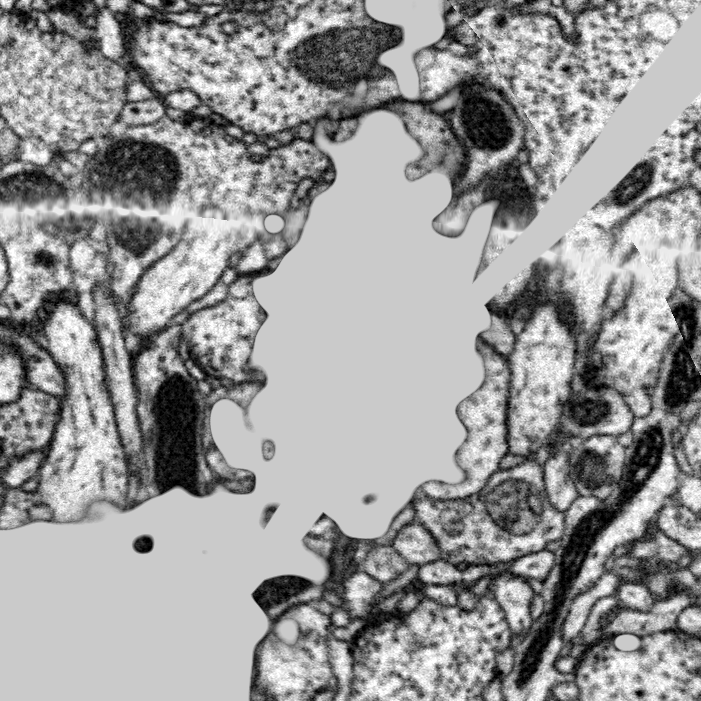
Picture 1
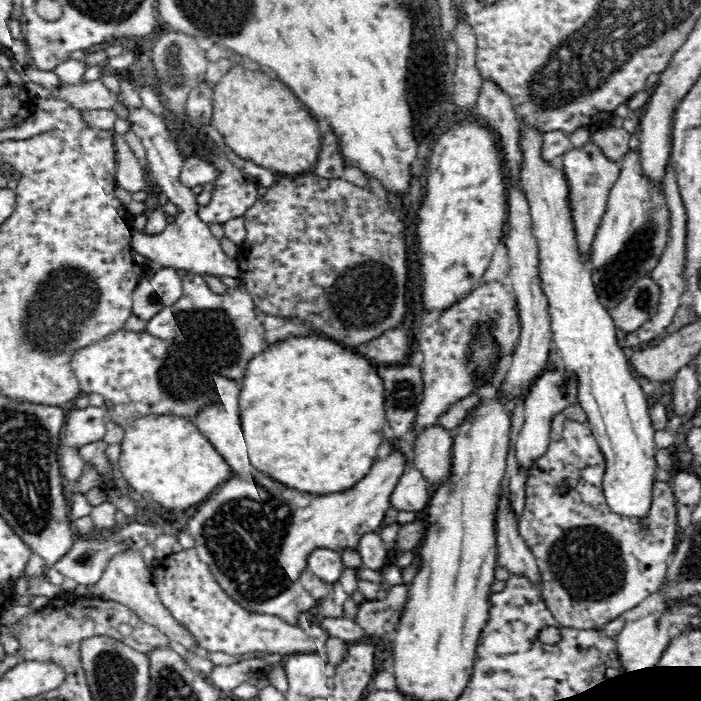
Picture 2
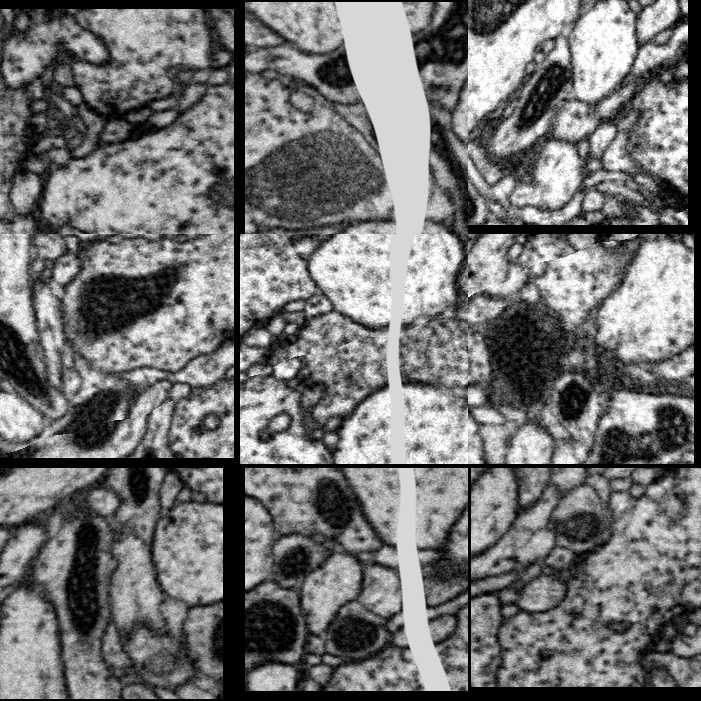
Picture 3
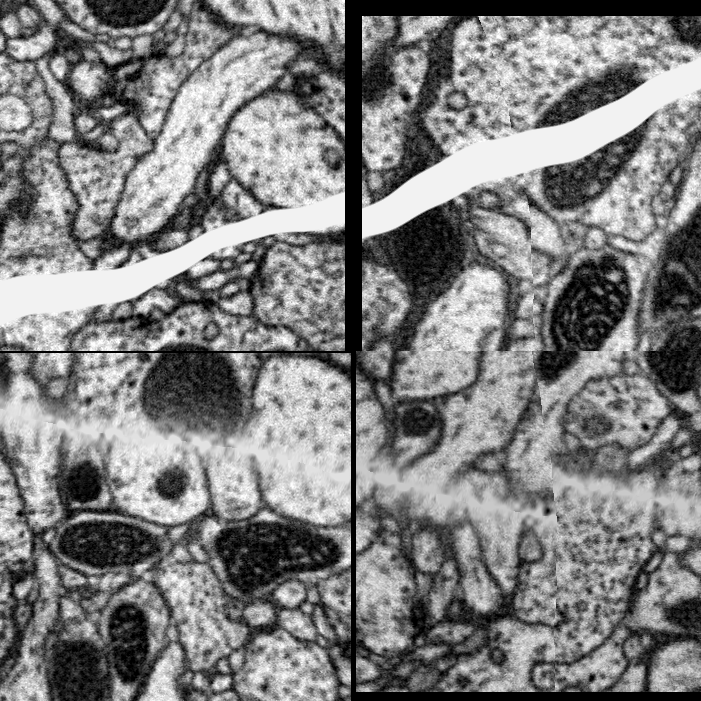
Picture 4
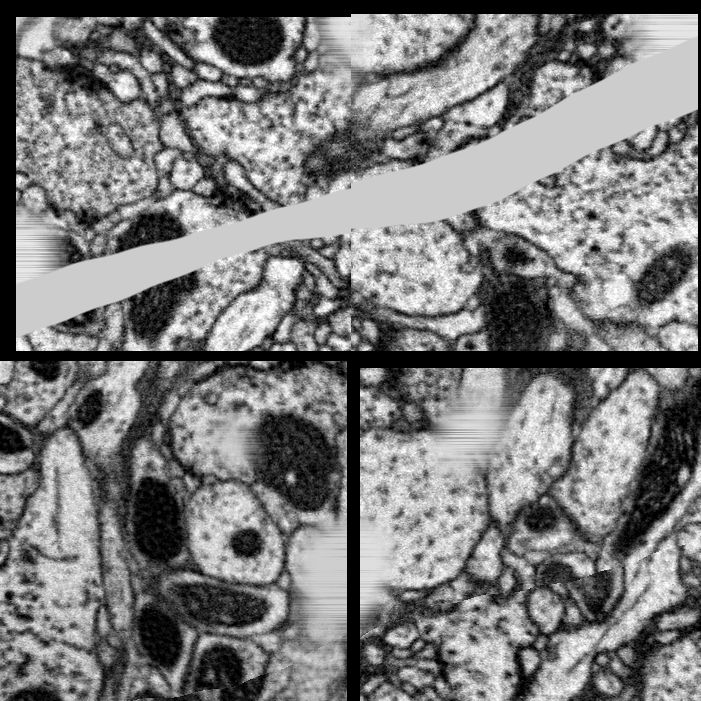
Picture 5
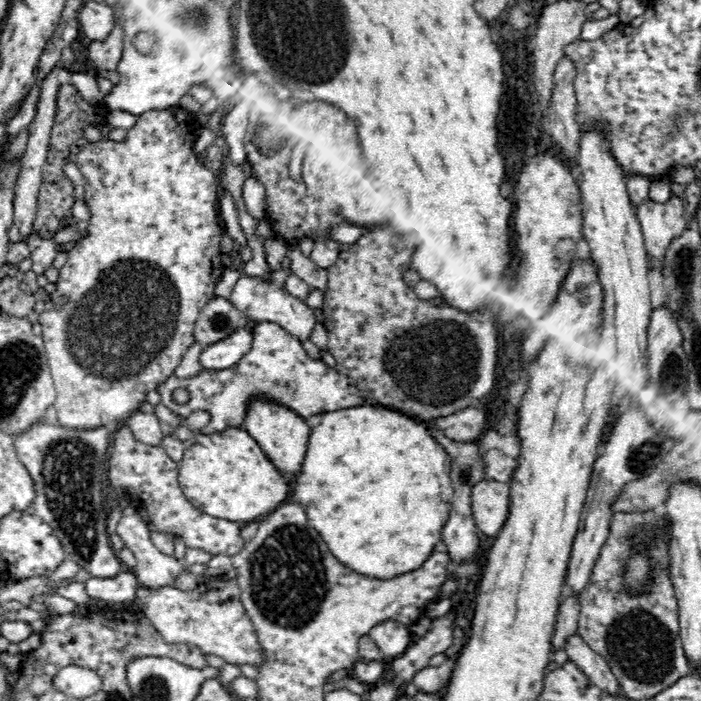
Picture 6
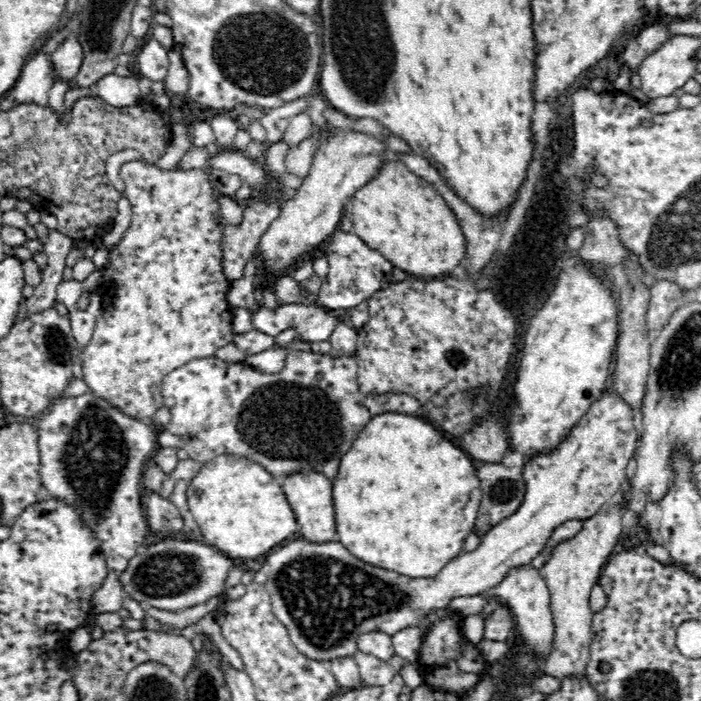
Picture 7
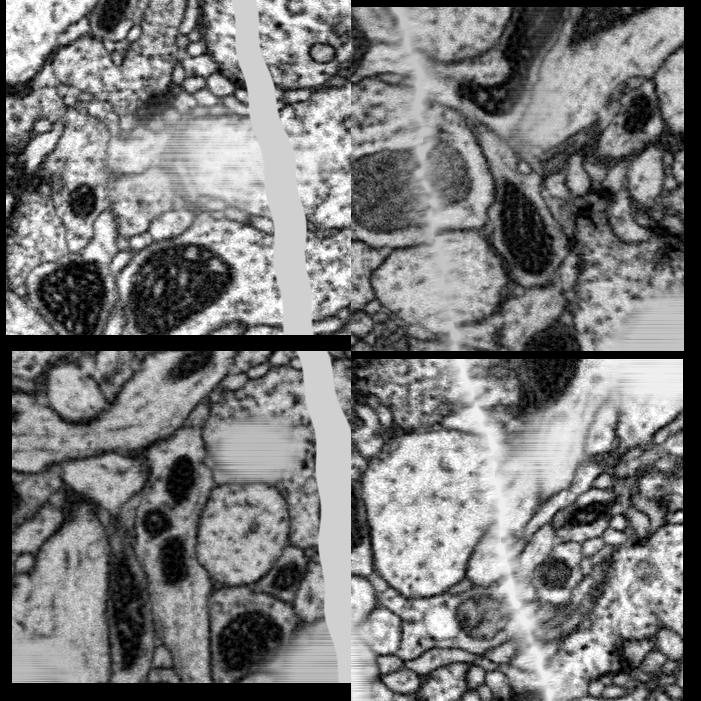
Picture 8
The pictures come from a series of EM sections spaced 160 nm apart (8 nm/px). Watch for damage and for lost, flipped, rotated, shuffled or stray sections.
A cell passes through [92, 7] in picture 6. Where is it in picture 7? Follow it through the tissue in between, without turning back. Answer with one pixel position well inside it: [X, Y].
[153, 65]

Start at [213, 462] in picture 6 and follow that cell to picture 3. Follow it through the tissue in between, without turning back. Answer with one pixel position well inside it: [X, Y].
[201, 551]

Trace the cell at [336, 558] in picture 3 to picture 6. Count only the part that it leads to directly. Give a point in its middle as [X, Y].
[285, 437]

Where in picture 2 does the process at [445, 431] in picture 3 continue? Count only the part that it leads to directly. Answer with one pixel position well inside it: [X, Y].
[311, 411]

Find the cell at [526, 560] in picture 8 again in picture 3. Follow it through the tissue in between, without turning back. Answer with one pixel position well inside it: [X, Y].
[570, 473]

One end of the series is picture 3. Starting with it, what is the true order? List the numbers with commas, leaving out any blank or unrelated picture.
3, 8, 1, 5, 4, 7, 2, 6

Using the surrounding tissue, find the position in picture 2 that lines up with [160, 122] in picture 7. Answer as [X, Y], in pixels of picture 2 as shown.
[30, 102]

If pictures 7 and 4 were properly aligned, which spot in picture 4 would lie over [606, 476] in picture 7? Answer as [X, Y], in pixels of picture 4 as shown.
[508, 408]

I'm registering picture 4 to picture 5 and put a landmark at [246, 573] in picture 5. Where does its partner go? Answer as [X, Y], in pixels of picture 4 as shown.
[169, 515]

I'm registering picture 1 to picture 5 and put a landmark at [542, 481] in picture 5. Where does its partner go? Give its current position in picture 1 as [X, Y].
[564, 372]

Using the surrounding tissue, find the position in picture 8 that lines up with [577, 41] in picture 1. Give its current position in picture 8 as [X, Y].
[646, 208]

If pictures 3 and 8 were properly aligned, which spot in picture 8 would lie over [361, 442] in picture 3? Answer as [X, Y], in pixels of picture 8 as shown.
[396, 472]

